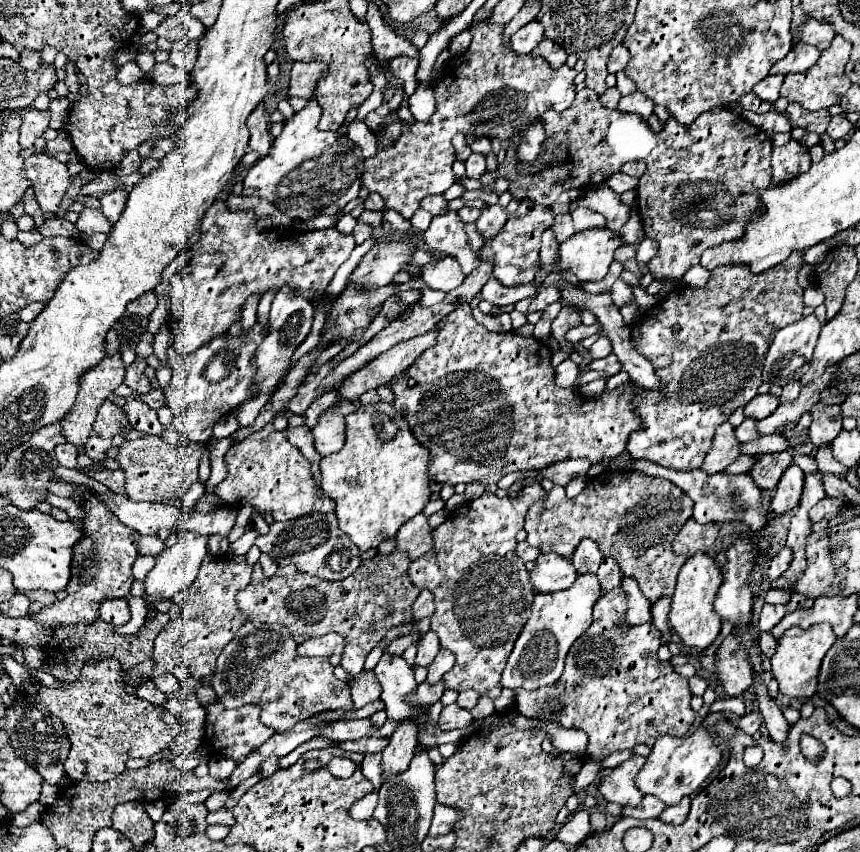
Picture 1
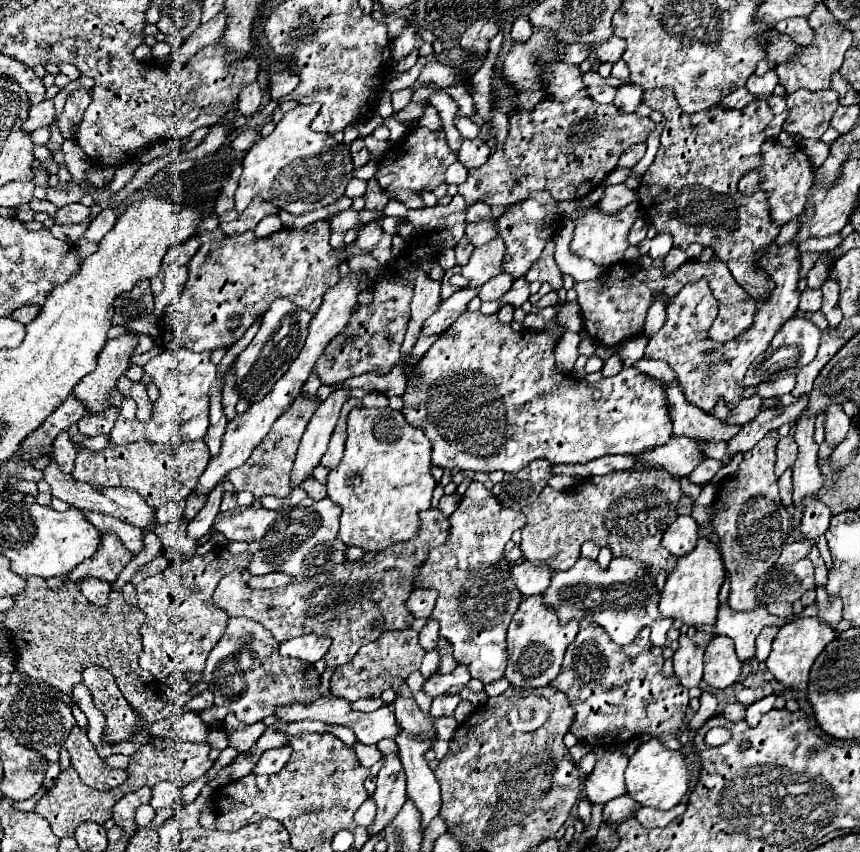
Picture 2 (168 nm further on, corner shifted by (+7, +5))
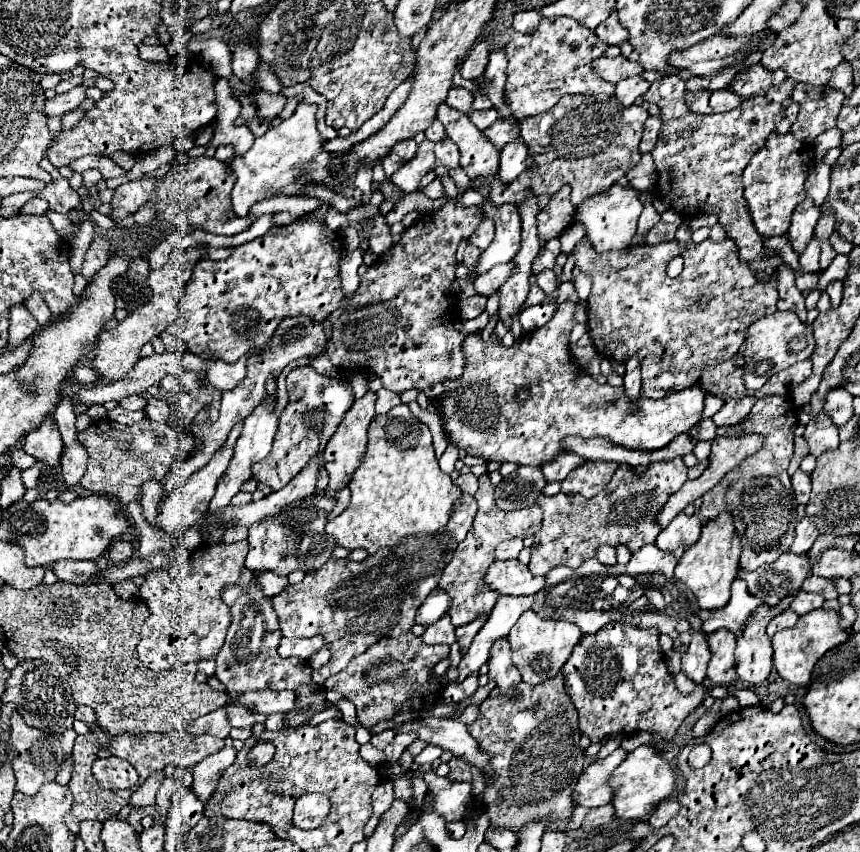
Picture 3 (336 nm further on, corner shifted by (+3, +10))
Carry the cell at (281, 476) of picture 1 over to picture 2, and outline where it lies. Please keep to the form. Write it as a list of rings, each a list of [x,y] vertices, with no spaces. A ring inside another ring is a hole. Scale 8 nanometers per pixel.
[[[298,397],[292,407],[288,411],[284,411],[272,425],[270,433],[262,439],[262,445],[258,445],[258,449],[254,449],[254,453],[248,457],[248,461],[230,471],[228,473],[228,481],[234,485],[236,491],[250,491],[254,497],[288,497],[292,493],[292,465],[294,465],[294,457],[296,457],[296,449],[300,443],[300,437],[312,417],[312,413],[316,411],[318,401],[312,397]]]

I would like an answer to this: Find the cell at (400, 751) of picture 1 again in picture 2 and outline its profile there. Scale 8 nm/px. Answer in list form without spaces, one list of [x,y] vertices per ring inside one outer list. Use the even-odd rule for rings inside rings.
[[[398,753],[384,755],[382,761],[384,761],[384,765],[378,771],[378,787],[372,795],[376,801],[378,813],[368,831],[370,835],[380,833],[384,829],[384,825],[394,819],[398,809],[406,801],[406,777],[402,773],[402,761],[400,761]]]

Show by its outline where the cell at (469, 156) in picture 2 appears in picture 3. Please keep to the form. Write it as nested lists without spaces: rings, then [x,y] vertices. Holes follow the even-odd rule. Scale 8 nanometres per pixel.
[[[498,118],[490,128],[484,130],[484,136],[496,146],[504,148],[508,142],[516,140],[520,136],[520,120],[506,120]]]

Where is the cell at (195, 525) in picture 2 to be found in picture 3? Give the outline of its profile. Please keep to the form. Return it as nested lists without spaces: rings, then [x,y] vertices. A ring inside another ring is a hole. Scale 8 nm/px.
[[[270,380],[270,388],[266,388],[268,400],[266,400],[264,404],[260,404],[260,406],[244,420],[242,434],[240,434],[240,438],[238,438],[238,442],[236,442],[236,446],[234,446],[234,456],[232,456],[232,460],[230,460],[226,472],[224,472],[222,478],[218,480],[216,496],[214,496],[212,502],[210,502],[210,512],[216,512],[216,510],[228,506],[230,498],[240,492],[240,486],[242,486],[242,484],[248,480],[248,476],[252,474],[252,472],[250,472],[252,464],[264,460],[264,458],[270,454],[274,436],[276,436],[276,430],[278,430],[278,418],[280,418],[278,414],[274,414],[274,408],[276,408],[276,402],[278,402],[276,392],[278,392],[278,384],[276,384],[276,380]]]

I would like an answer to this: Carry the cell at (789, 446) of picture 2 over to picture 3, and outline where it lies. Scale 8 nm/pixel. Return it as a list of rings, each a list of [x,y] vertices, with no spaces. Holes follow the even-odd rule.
[[[796,438],[794,440],[794,456],[792,456],[792,462],[790,462],[790,468],[788,468],[790,476],[800,468],[800,462],[802,462],[804,456],[808,456],[808,452],[810,452],[810,448],[808,448],[806,440],[804,438]]]

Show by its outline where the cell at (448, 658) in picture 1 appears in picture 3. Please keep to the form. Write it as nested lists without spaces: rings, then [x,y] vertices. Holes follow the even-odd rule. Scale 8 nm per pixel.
[[[488,614],[486,616],[478,616],[476,620],[472,620],[470,624],[466,624],[466,626],[460,626],[458,630],[456,630],[456,636],[458,636],[458,644],[462,646],[462,654],[466,654],[468,652],[468,648],[470,648],[470,644],[472,644],[472,640],[474,640],[474,636],[478,634],[478,630],[484,626],[484,622],[488,620]]]

